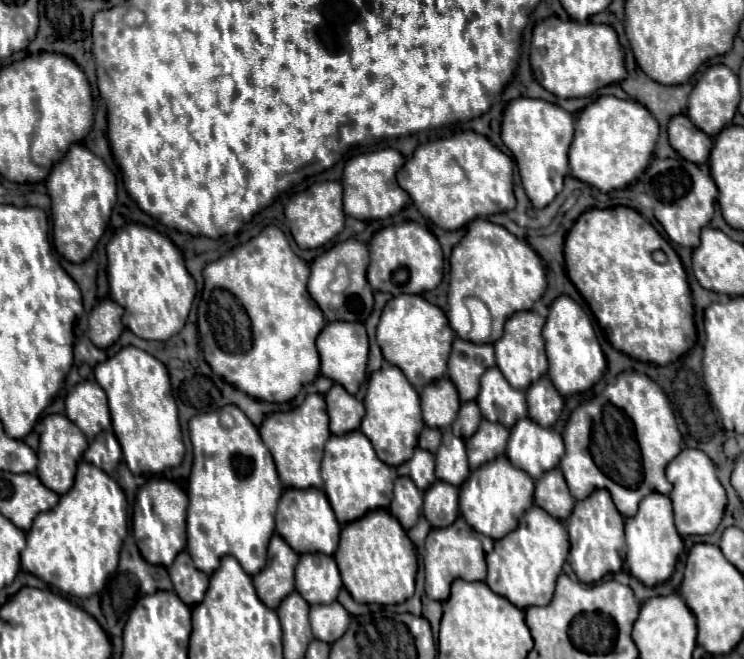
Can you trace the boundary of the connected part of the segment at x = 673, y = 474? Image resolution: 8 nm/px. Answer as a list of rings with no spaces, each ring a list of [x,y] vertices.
[[[685,448],[667,466],[667,480],[673,484],[669,498],[673,502],[677,532],[681,536],[713,534],[723,518],[725,506],[727,506],[727,496],[725,496],[725,488],[717,480],[717,468],[709,460],[709,456],[701,450]]]

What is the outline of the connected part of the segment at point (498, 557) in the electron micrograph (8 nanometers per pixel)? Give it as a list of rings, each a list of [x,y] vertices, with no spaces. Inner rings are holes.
[[[531,506],[519,520],[515,532],[495,542],[495,550],[487,556],[489,574],[485,582],[495,594],[507,598],[521,610],[529,606],[549,604],[555,592],[555,580],[563,570],[567,554],[569,554],[567,528],[551,514],[543,512],[543,508]]]

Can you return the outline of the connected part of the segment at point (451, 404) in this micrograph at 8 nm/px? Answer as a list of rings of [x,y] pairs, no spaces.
[[[449,378],[435,380],[427,384],[421,392],[421,410],[423,410],[423,420],[429,428],[447,428],[455,420],[459,412],[459,394],[457,388],[451,384]]]

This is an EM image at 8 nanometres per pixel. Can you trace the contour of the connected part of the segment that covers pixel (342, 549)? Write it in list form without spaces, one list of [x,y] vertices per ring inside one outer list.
[[[387,510],[367,512],[363,518],[345,524],[335,552],[343,586],[361,604],[401,604],[415,592],[417,554],[401,524]]]

